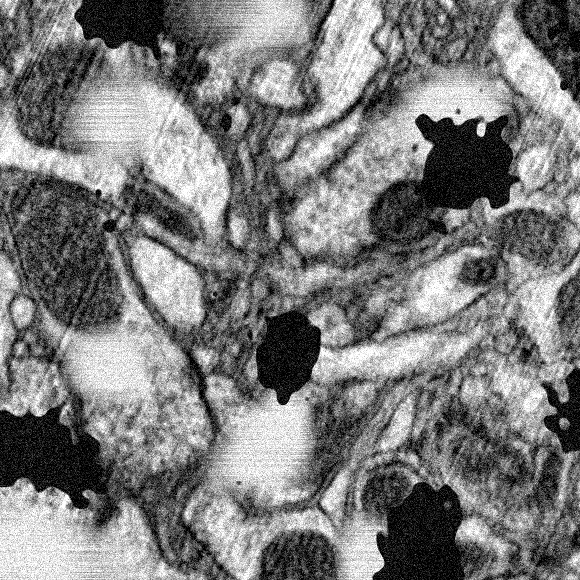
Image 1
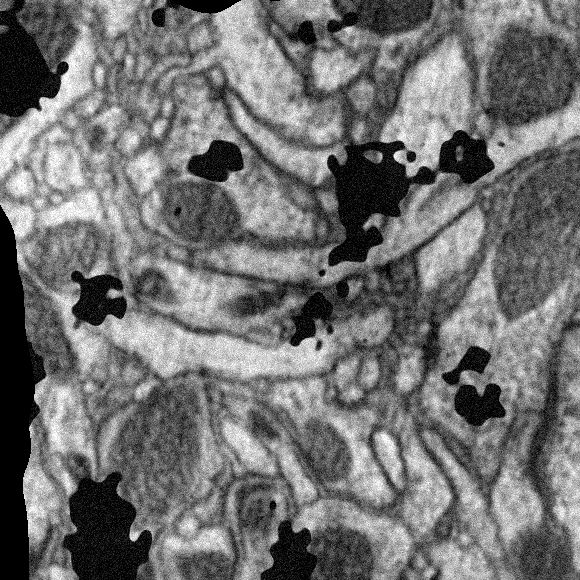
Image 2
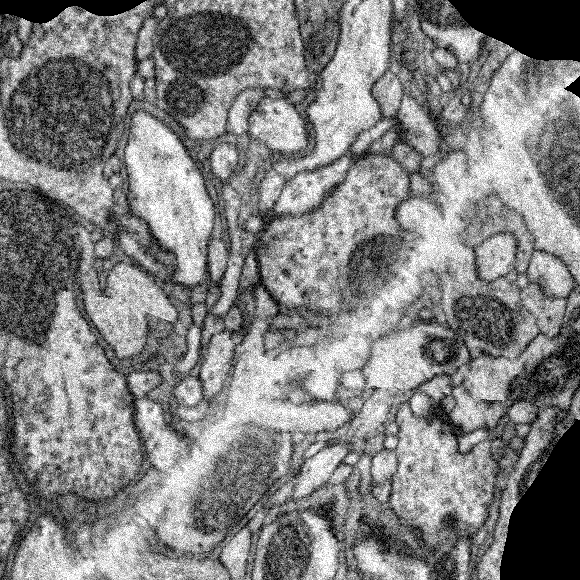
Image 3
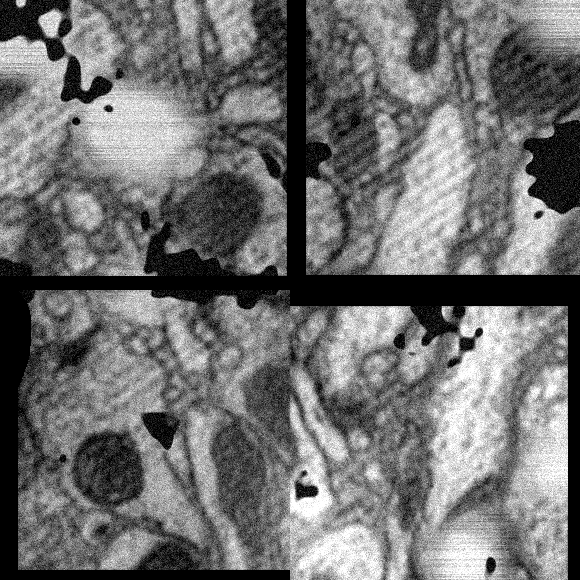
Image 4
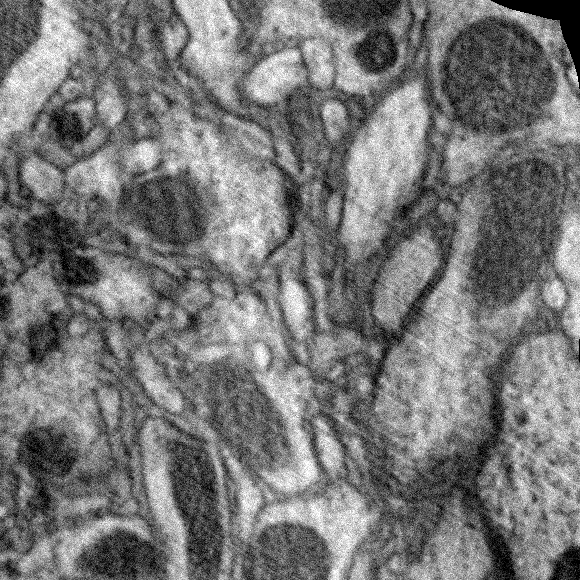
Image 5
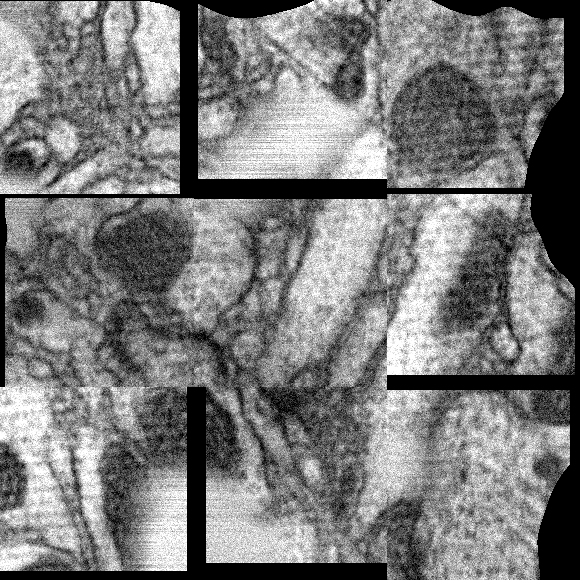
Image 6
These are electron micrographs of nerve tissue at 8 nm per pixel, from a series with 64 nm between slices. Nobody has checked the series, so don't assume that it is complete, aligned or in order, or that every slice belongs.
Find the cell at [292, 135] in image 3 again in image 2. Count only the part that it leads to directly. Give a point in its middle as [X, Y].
[334, 70]

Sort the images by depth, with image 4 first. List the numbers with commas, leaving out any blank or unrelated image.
4, 6, 5, 3, 1, 2

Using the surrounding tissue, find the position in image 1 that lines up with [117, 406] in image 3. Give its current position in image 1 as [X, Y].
[184, 385]

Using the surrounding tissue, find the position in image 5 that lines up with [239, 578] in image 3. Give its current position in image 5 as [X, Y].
[244, 518]

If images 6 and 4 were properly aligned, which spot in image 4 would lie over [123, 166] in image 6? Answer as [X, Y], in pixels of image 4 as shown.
[204, 136]

